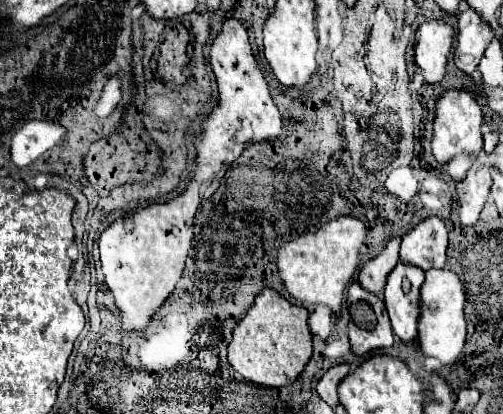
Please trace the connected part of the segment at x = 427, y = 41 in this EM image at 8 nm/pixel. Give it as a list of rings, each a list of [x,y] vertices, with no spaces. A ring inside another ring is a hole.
[[[429,20],[419,26],[415,44],[415,64],[419,66],[427,84],[437,84],[443,80],[451,44],[453,44],[451,26],[437,20]]]

